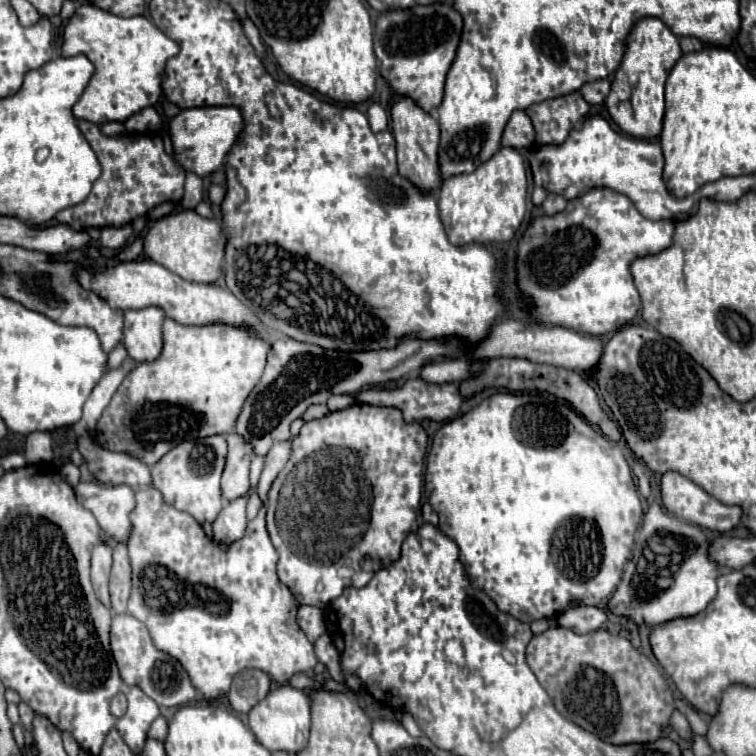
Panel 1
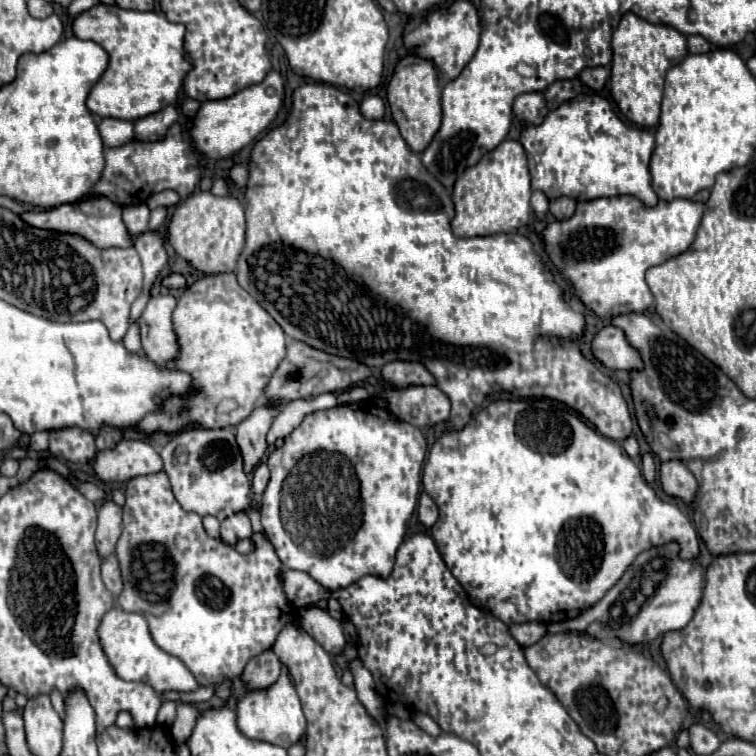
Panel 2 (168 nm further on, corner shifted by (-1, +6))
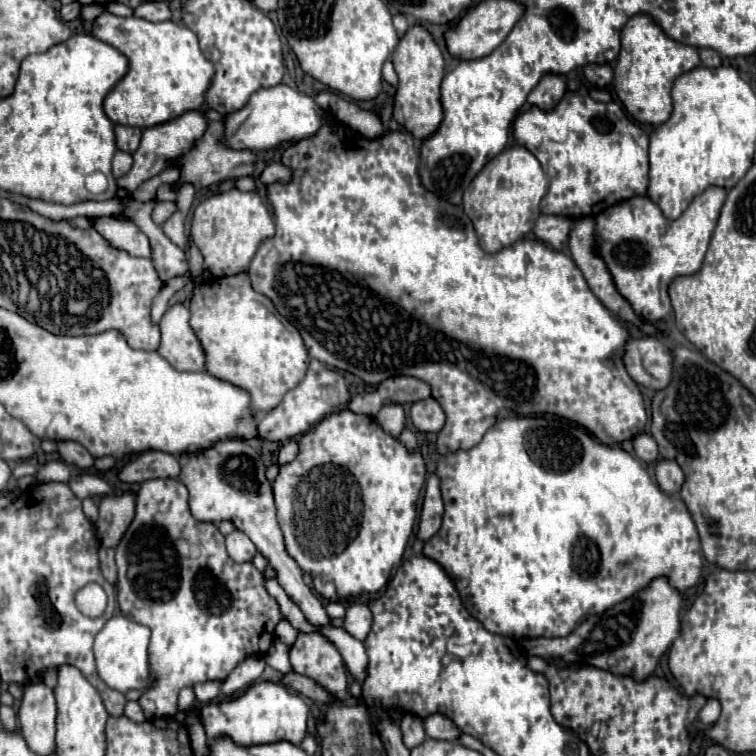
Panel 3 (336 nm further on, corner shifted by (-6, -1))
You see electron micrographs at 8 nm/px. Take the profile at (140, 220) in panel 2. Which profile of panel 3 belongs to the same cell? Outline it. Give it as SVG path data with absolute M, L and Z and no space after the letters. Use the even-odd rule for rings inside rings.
M164 201L164 203L158 203L156 209L152 211L152 219L162 225L164 221L168 221L172 217L172 213L178 211L178 205L176 203L170 203L170 201Z

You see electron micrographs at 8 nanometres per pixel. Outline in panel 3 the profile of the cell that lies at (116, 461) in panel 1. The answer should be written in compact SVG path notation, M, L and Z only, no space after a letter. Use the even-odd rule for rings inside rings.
M146 451L134 457L122 471L120 479L126 483L142 483L148 479L176 479L180 475L178 457L162 451Z

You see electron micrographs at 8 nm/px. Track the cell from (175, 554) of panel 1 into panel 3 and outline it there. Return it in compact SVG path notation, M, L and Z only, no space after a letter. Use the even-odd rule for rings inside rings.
M152 479L144 481L136 493L136 517L130 523L128 531L116 545L116 567L118 567L118 581L116 581L116 591L118 591L118 605L120 611L126 617L132 617L132 621L142 623L150 627L152 637L150 637L150 647L148 647L148 663L150 663L150 687L140 695L138 705L142 707L144 715L148 719L154 717L174 717L178 713L178 693L182 687L194 687L196 683L204 683L208 679L224 679L228 673L248 655L264 655L268 647L274 641L274 627L282 619L278 603L268 595L268 591L262 585L262 573L252 565L252 563L234 563L224 547L224 535L218 531L216 523L206 523L198 521L192 517L188 509L188 489L180 479Z

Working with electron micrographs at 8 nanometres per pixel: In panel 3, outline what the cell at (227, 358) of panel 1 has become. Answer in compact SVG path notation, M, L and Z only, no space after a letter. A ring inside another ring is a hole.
M248 273L202 283L190 299L192 329L206 351L206 371L252 393L252 409L266 413L306 375L308 349L302 335L276 311L274 303L252 289Z

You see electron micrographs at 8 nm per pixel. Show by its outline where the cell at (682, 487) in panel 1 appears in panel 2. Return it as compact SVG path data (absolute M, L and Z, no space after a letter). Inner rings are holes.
M679 460L663 462L661 468L659 468L659 480L661 480L663 492L667 496L679 498L689 506L695 502L697 490L699 490L697 480Z

